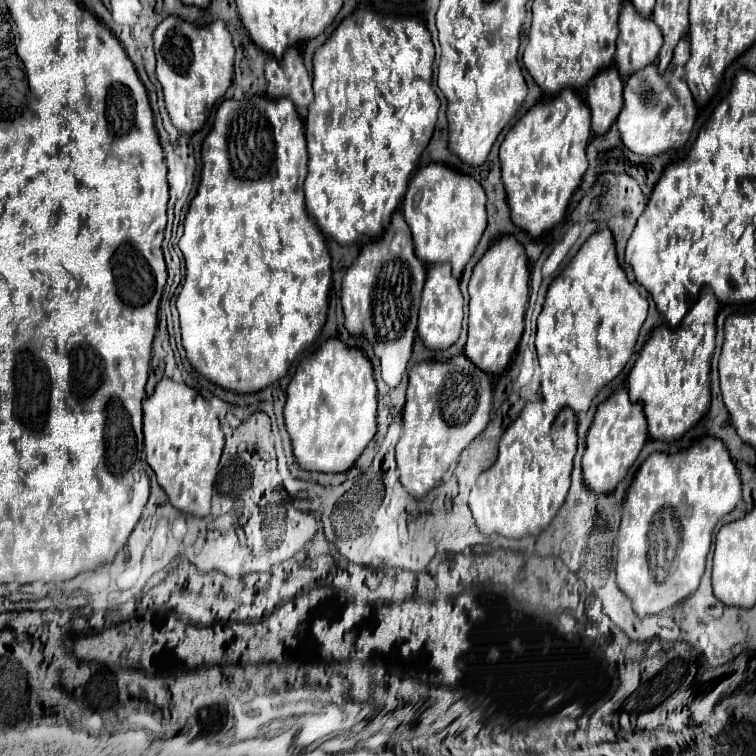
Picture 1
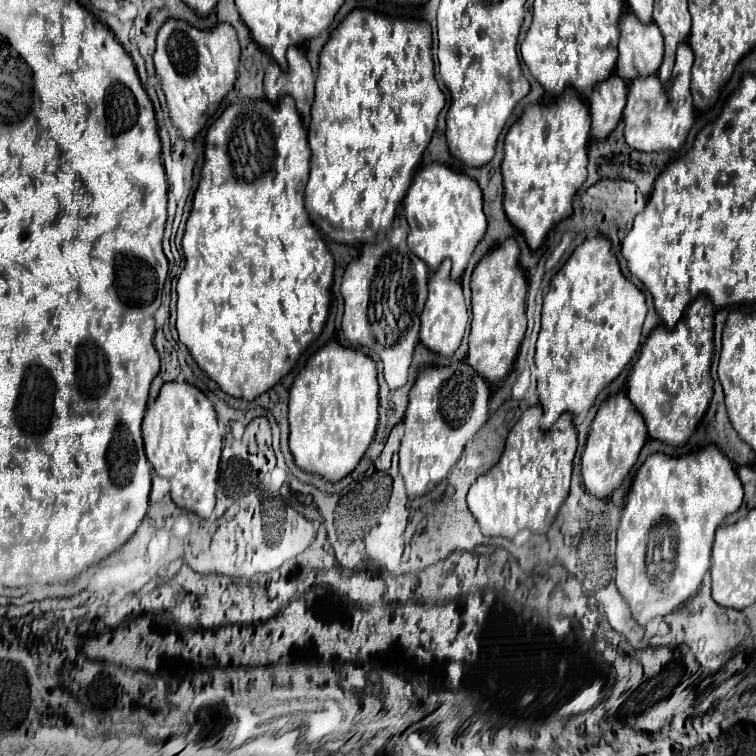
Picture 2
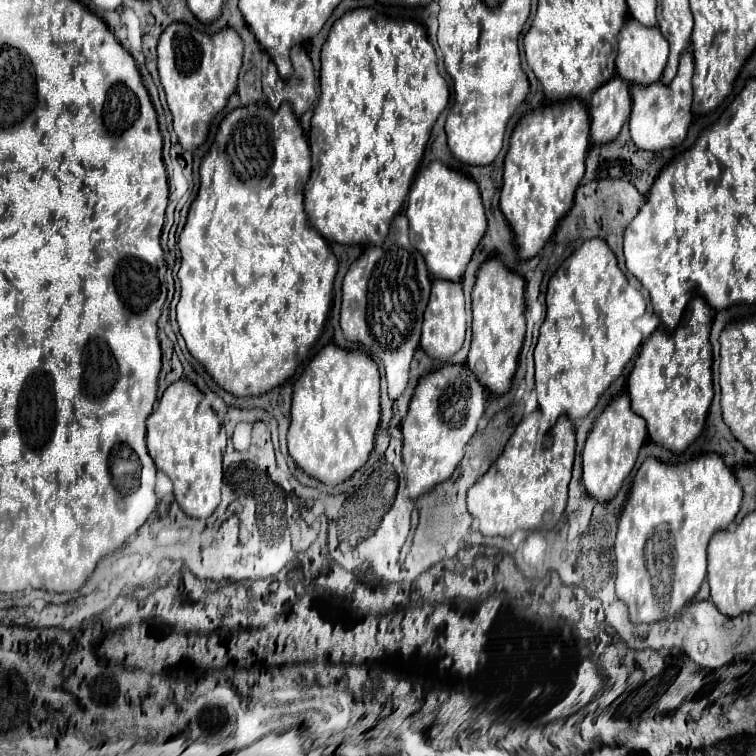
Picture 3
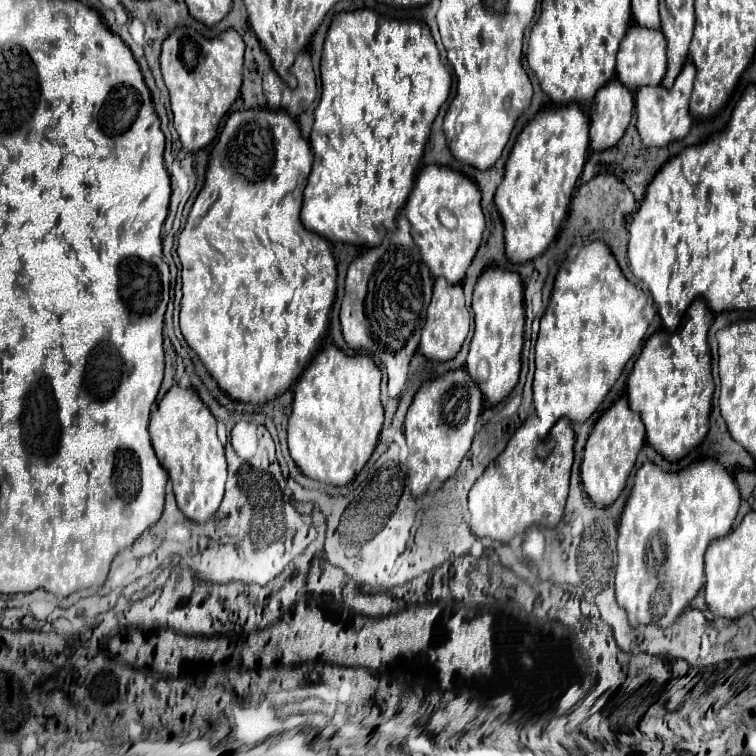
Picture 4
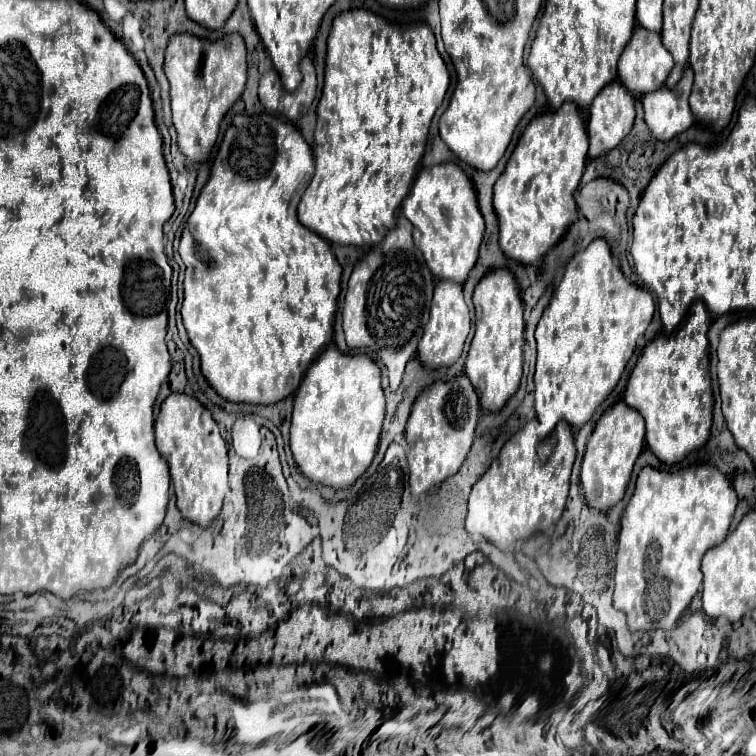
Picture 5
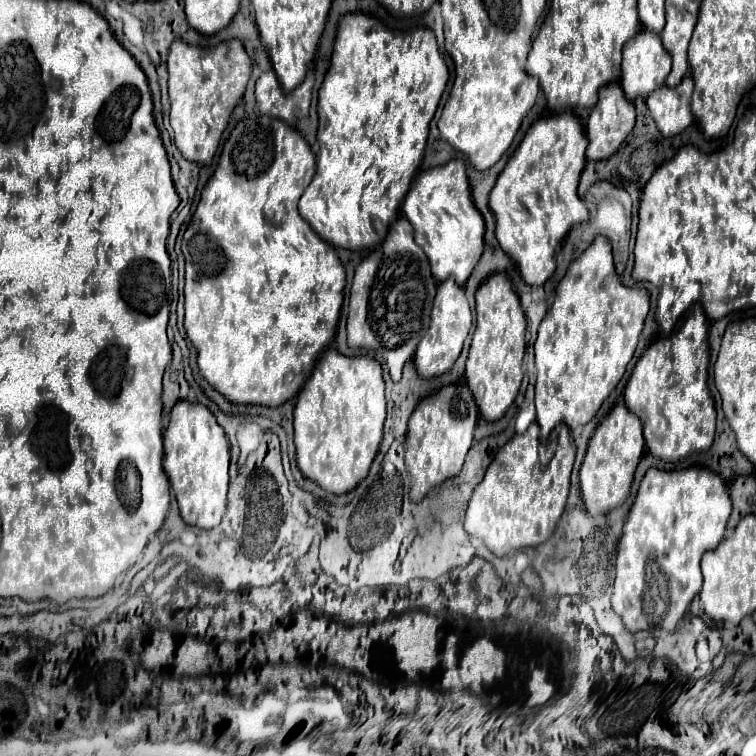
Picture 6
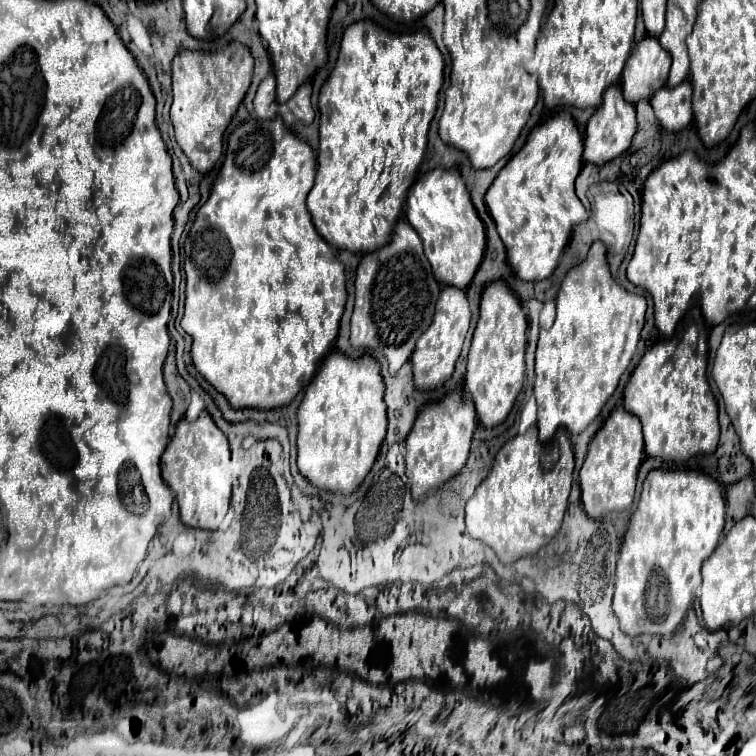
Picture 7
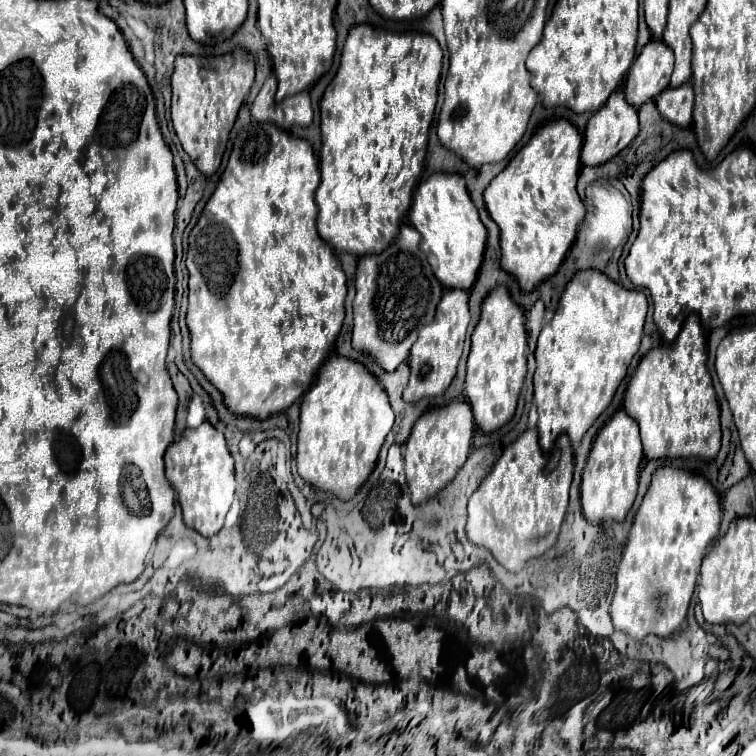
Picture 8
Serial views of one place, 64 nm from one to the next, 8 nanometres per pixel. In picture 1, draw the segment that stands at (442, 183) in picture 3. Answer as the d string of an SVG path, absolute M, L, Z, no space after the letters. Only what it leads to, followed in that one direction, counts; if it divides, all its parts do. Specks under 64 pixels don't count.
M428 164L414 172L402 210L412 230L416 256L424 264L450 264L452 274L460 278L486 228L484 188L468 174L454 172L444 164Z

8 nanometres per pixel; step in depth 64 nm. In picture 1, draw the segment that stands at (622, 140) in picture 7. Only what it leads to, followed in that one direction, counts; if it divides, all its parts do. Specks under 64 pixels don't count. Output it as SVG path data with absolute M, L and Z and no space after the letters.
M604 68L588 82L588 106L592 112L592 132L604 134L622 110L624 80L614 68Z

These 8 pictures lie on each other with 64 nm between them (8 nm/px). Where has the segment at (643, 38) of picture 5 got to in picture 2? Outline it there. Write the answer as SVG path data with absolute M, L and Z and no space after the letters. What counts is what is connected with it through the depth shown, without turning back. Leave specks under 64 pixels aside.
M630 10L622 14L618 28L620 40L616 74L624 80L656 74L664 54L664 40L660 28L654 22L640 22Z

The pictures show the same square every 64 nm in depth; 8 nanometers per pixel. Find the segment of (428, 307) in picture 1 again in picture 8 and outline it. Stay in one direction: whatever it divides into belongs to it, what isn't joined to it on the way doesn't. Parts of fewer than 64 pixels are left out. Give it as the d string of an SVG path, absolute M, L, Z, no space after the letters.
M446 290L438 308L434 320L420 330L420 336L416 344L410 350L410 382L404 390L404 398L408 402L416 402L418 398L424 396L438 396L444 394L452 378L456 376L456 366L462 354L462 344L466 336L466 328L470 322L470 312L468 312L468 294L466 292L456 292L456 290Z

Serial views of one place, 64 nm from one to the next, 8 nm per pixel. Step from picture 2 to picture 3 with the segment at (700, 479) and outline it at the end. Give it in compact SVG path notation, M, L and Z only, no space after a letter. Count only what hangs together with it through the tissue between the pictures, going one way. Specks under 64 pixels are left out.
M700 454L682 464L668 464L658 458L646 458L638 468L626 506L620 516L616 536L616 594L628 606L634 624L650 624L670 618L696 596L706 578L708 542L712 534L726 528L738 514L742 488L718 454Z

